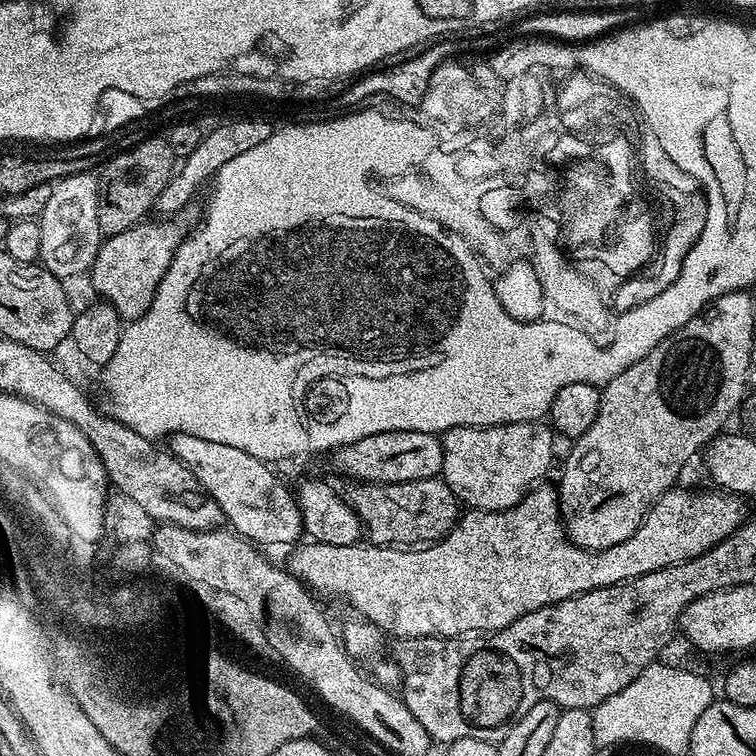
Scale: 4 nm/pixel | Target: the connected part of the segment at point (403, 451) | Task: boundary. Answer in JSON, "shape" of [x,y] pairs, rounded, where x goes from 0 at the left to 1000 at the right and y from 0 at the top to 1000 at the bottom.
{"shape":[[[521,569],[505,574],[489,574],[484,579],[474,579],[474,585],[458,587],[454,593],[438,599],[439,614],[455,630],[484,640],[530,640],[544,635],[570,635],[585,626],[585,601],[587,593],[581,575],[569,571],[549,571],[548,569]]]}

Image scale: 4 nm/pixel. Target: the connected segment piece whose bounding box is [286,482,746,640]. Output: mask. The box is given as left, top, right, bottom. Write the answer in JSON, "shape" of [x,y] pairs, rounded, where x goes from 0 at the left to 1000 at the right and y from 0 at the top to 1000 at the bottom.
{"shape":[[[720,638],[668,677],[615,676],[615,683],[612,679],[583,714],[565,722],[545,722],[536,728],[529,722],[499,722],[491,717],[463,722],[402,717],[385,731],[378,751],[414,784],[430,783],[434,788],[456,794],[467,804],[467,811],[489,821],[515,843],[546,847],[554,841],[614,844],[620,839],[649,839],[706,807],[751,794],[755,788],[812,775],[825,767],[837,767],[849,759],[923,738],[923,733],[934,733],[934,728],[987,692],[985,663],[978,655],[954,648],[914,651],[899,644],[890,643],[869,659],[844,701],[839,701],[828,717],[795,730],[766,725],[751,713],[746,689],[741,687],[737,647]]]}

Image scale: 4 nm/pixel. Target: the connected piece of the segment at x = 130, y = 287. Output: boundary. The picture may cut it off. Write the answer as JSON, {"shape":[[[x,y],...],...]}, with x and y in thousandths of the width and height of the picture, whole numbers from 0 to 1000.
{"shape":[[[187,294],[165,307],[142,313],[134,321],[119,356],[122,381],[136,401],[146,403],[160,425],[185,423],[230,341],[243,313],[243,304],[230,296],[196,296]]]}

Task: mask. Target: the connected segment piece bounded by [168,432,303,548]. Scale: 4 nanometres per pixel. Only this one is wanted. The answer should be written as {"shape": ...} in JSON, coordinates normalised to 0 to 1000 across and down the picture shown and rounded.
{"shape":[[[239,571],[226,574],[222,594],[262,632],[266,647],[283,659],[298,689],[317,710],[349,725],[368,718],[388,721],[398,713],[401,693],[390,657],[351,610],[313,591]]]}

